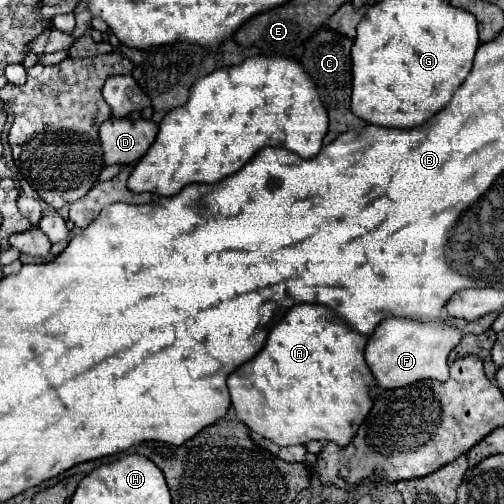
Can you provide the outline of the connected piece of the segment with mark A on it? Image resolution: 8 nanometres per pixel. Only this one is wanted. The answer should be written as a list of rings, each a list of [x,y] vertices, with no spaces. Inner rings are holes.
[[[300,304],[292,308],[268,332],[264,348],[228,376],[238,420],[278,446],[306,444],[310,440],[346,446],[376,396],[376,382],[364,360],[366,342],[366,336],[336,322],[324,306]]]

